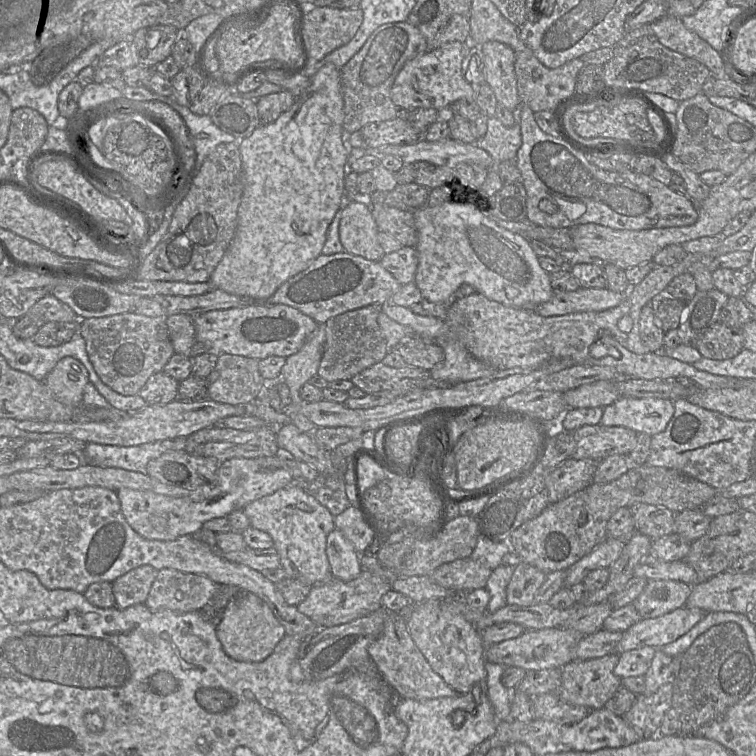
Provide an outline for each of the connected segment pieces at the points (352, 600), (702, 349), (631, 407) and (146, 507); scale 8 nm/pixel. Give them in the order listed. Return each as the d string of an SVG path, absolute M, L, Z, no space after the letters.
M361 571L357 578L348 582L332 578L311 587L308 596L297 608L318 628L327 628L351 622L380 609L382 598L389 590L392 590L392 583L389 580L368 571Z
M717 322L704 332L694 346L704 358L727 360L744 349L744 339L741 329L733 329Z
M621 396L614 403L603 408L600 424L607 427L625 427L637 433L653 436L666 429L674 413L674 402L669 399Z
M129 488L119 489L116 494L122 513L135 532L149 540L171 541L184 535L194 535L211 519L228 516L234 511L236 502L241 496L241 488L201 502Z

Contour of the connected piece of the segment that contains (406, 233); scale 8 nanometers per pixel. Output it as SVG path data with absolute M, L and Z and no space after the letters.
M371 202L370 209L379 231L392 235L402 246L415 247L418 234L413 211L404 211L378 202Z

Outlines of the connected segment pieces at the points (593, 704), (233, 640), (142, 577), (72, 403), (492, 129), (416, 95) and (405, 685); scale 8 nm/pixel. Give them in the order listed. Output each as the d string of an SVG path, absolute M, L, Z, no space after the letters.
M614 652L600 658L573 660L562 667L562 680L557 693L570 704L596 710L622 687L614 673L619 654Z
M240 591L226 606L216 626L216 634L225 653L234 660L260 662L268 658L287 634L271 608L257 595Z
M150 565L134 568L112 583L115 606L125 609L147 600L158 570Z
M66 356L57 362L43 382L56 400L68 407L77 407L82 404L84 386L89 382L89 374L78 359Z
M519 113L517 122L511 127L504 126L496 116L488 117L486 134L474 144L488 152L495 163L515 161L522 145Z
M455 41L407 61L391 88L392 102L397 107L411 111L416 108L440 110L459 99L475 100L476 89L465 80L462 73L462 63L468 50L465 43Z
M391 612L381 635L368 647L372 664L399 698L428 700L458 694L430 666L413 641L406 623L406 614Z

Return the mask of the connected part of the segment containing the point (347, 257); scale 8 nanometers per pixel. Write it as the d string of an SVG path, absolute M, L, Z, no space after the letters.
M347 252L332 255L321 253L305 270L285 281L267 301L260 303L284 304L298 309L318 324L342 313L371 304L384 305L398 291L401 284L378 261L371 261Z

